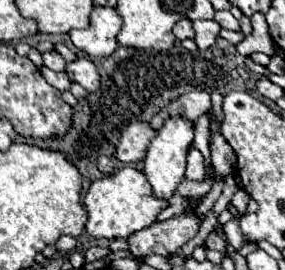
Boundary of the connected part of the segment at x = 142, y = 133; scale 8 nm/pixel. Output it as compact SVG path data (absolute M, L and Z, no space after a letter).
M136 121L128 125L116 145L116 159L122 163L138 163L146 157L146 147L152 141L156 131L148 123Z

